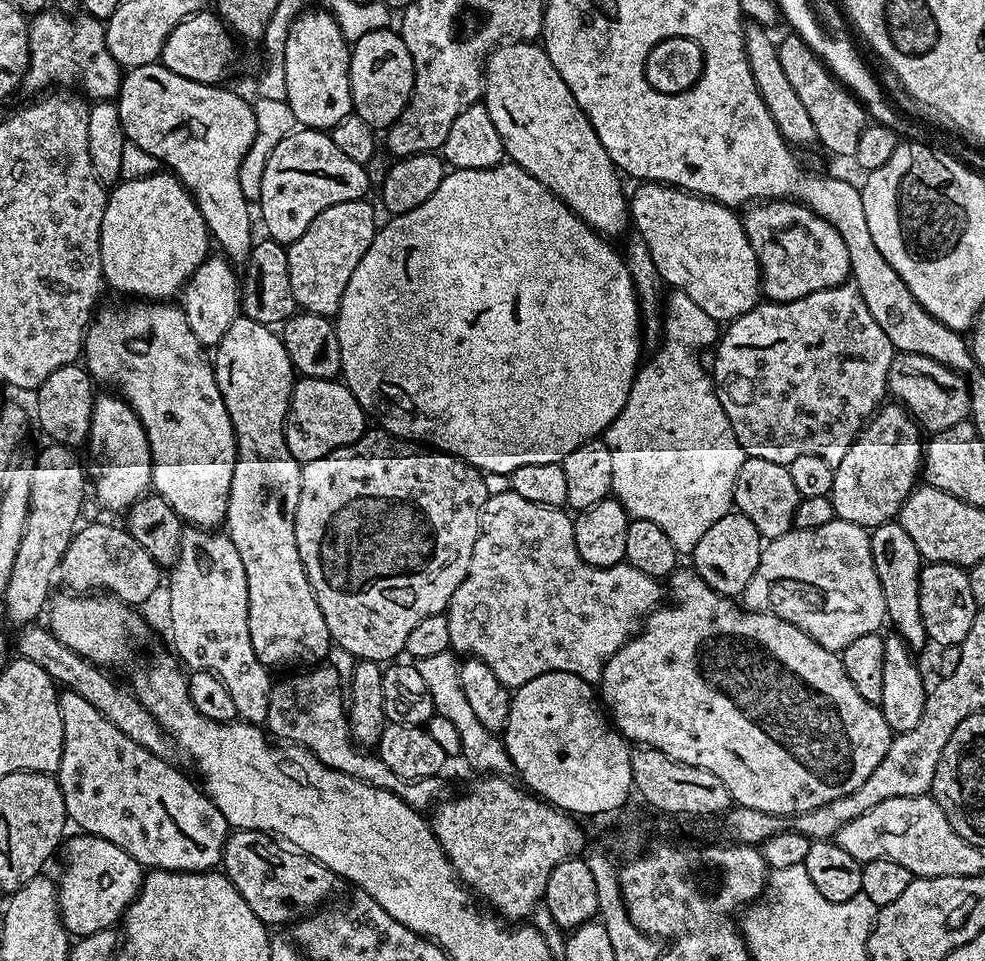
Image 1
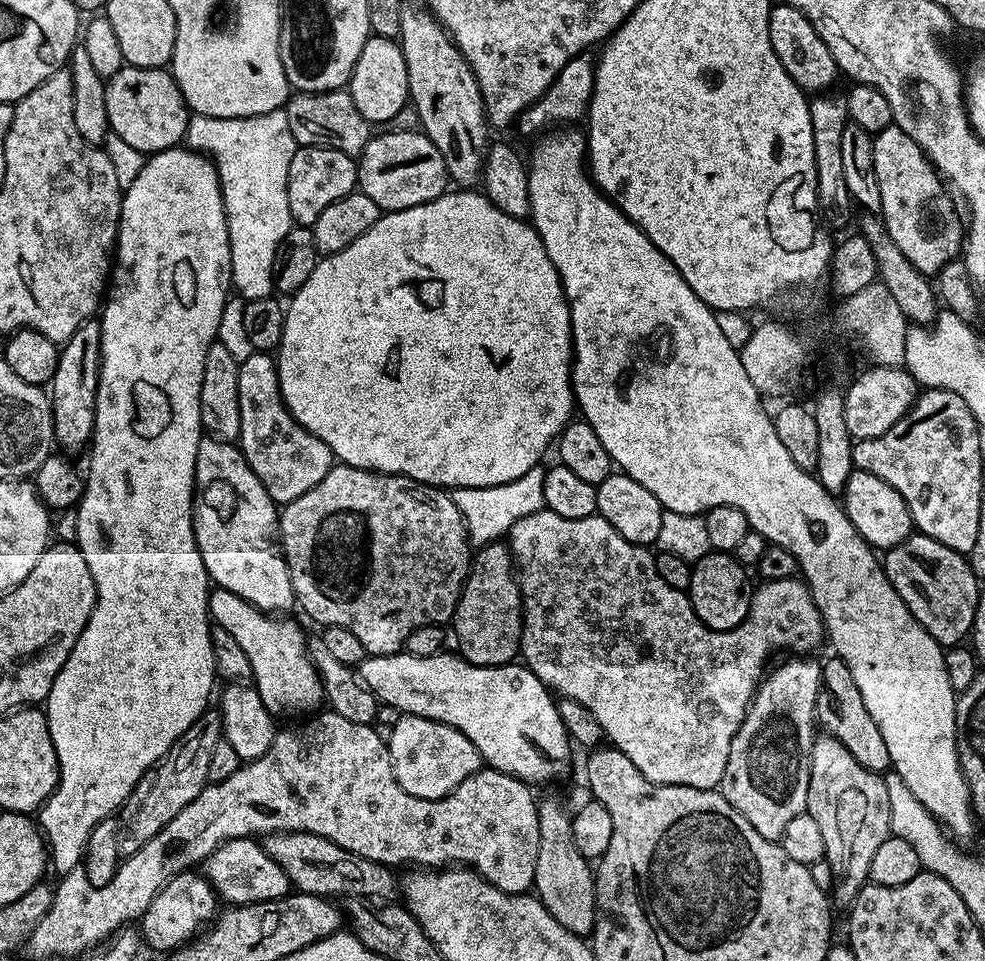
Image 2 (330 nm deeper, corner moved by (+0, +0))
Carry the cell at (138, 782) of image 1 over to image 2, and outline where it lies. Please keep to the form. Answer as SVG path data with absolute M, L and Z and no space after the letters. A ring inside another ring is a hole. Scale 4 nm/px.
M252 838L231 840L218 850L214 850L202 865L203 875L208 877L217 897L229 905L257 904L267 900L277 900L289 895L288 875L264 852L263 843Z

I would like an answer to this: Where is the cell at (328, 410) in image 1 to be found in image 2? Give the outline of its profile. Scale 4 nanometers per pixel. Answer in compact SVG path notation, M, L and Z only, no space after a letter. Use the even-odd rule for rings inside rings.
M253 350L250 358L240 361L238 410L242 410L238 447L276 505L283 506L294 502L294 498L302 498L306 490L314 490L334 467L330 446L310 434L310 430L303 428L290 414L280 393L276 361L269 353Z

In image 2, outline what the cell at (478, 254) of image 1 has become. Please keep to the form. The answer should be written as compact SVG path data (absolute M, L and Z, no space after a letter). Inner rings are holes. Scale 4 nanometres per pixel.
M448 190L443 196L434 198L422 206L410 206L406 210L397 212L384 212L379 220L366 230L346 250L334 252L317 259L314 266L314 274L306 278L306 282L297 292L291 293L287 301L284 314L284 333L280 339L280 347L274 353L276 361L276 373L280 383L280 393L290 410L290 414L310 434L322 438L326 446L330 446L333 457L339 463L349 464L362 470L371 472L391 472L394 476L408 476L423 484L432 484L435 488L451 490L453 488L465 488L466 486L498 486L502 482L514 482L514 478L522 478L526 470L537 467L541 463L544 451L553 447L554 441L564 431L564 427L570 423L574 416L574 397L572 395L572 323L570 322L570 310L568 300L564 297L564 287L560 284L558 270L554 270L554 262L550 262L550 254L546 254L546 246L542 246L542 238L527 219L519 220L494 206L488 197L480 190Z

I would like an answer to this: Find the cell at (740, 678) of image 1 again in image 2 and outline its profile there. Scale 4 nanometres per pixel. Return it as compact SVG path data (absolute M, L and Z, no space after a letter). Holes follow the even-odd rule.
M827 734L817 735L812 741L812 769L806 810L814 822L818 822L818 834L822 834L828 863L838 866L830 889L831 899L837 905L850 906L860 887L869 883L870 861L892 830L890 797L886 795L884 777L879 772L866 770L866 766L862 766L858 758L842 746L842 742Z

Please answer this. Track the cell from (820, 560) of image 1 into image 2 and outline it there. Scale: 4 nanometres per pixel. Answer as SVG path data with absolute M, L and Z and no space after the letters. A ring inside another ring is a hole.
M547 510L535 512L527 518L514 522L514 526L508 531L506 543L512 550L514 568L518 573L520 593L524 603L524 629L520 639L523 663L553 693L582 702L582 706L586 706L586 710L594 714L594 718L598 718L605 737L615 748L622 750L622 754L626 754L626 758L630 758L630 762L634 762L638 770L642 770L647 780L655 784L715 789L720 783L722 774L726 774L726 762L730 758L730 742L734 742L734 734L738 734L738 726L742 726L746 710L750 706L752 696L756 693L756 687L760 685L769 667L768 659L771 658L772 652L789 648L792 651L789 653L792 654L812 654L812 651L826 640L824 619L820 617L812 591L800 578L764 580L760 584L761 588L757 587L753 591L748 613L741 624L725 632L715 632L713 628L707 628L698 618L698 614L694 614L694 606L688 601L688 593L674 590L674 586L670 586L659 576L655 555L643 544L626 542L626 538L622 538L622 534L618 534L618 530L614 530L614 526L610 526L610 522L606 522L606 518L602 518L599 514L575 520L562 518Z

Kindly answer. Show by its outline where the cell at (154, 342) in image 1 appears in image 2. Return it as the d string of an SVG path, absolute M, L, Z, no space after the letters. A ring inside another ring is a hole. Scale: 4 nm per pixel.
M215 438L201 439L200 445L198 446L198 458L196 459L196 491L192 501L192 529L198 542L198 550L202 554L202 562L208 571L209 581L215 587L230 590L230 594L238 594L238 598L250 602L254 607L260 608L263 612L269 614L287 613L287 608L290 606L293 607L296 604L296 595L290 582L290 570L284 557L284 550L280 547L278 505L272 501L270 494L266 494L266 486L262 486L262 482L258 482L258 474L254 474L254 470L250 470L244 453L240 451L235 443L226 440L217 440Z

